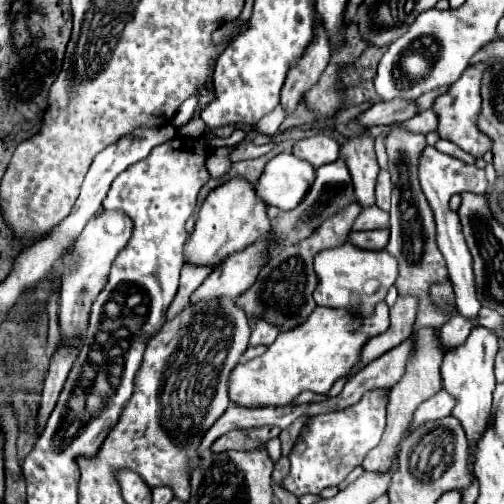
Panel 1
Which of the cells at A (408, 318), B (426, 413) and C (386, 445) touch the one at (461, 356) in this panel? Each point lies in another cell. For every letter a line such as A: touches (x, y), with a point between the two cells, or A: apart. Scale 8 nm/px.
A: apart
B: touches (453, 397)
C: touches (440, 368)

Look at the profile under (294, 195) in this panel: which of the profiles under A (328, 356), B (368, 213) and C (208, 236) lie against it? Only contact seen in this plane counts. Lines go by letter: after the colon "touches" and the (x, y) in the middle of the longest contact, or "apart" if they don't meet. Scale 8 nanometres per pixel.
A: apart
B: apart
C: touches (259, 196)

